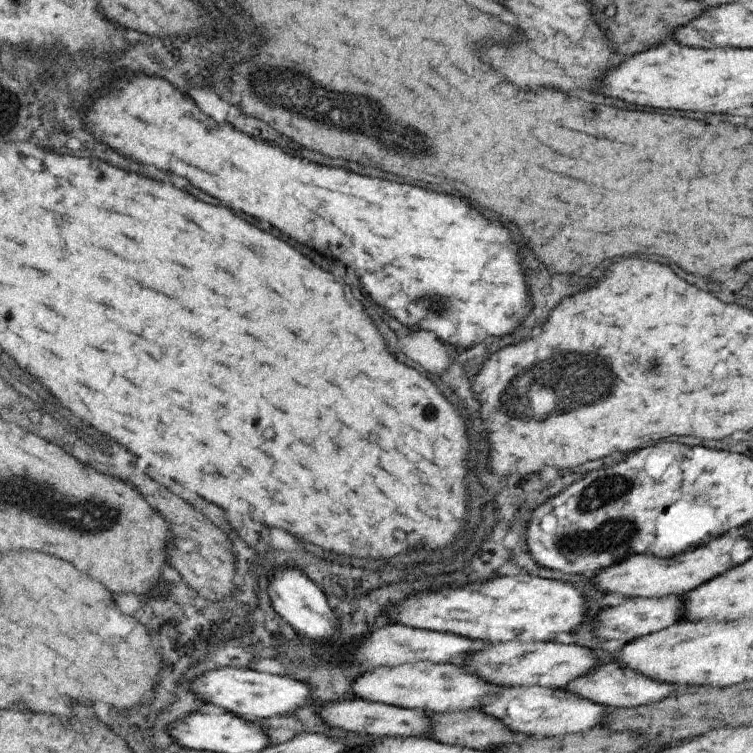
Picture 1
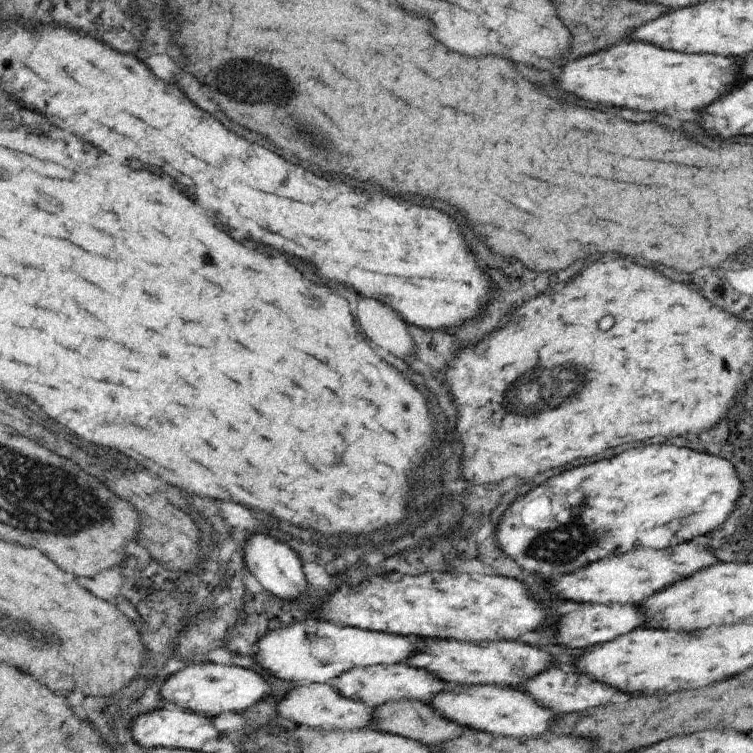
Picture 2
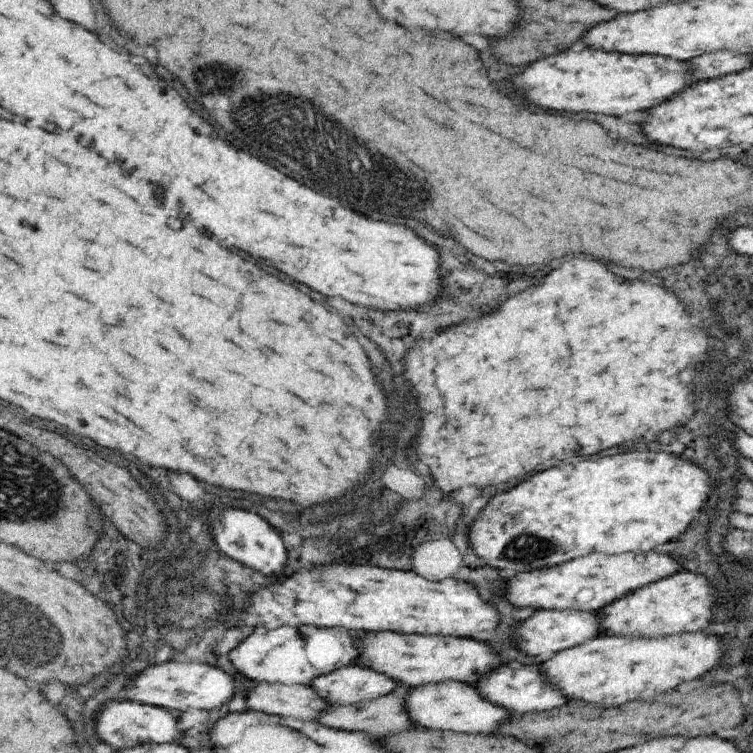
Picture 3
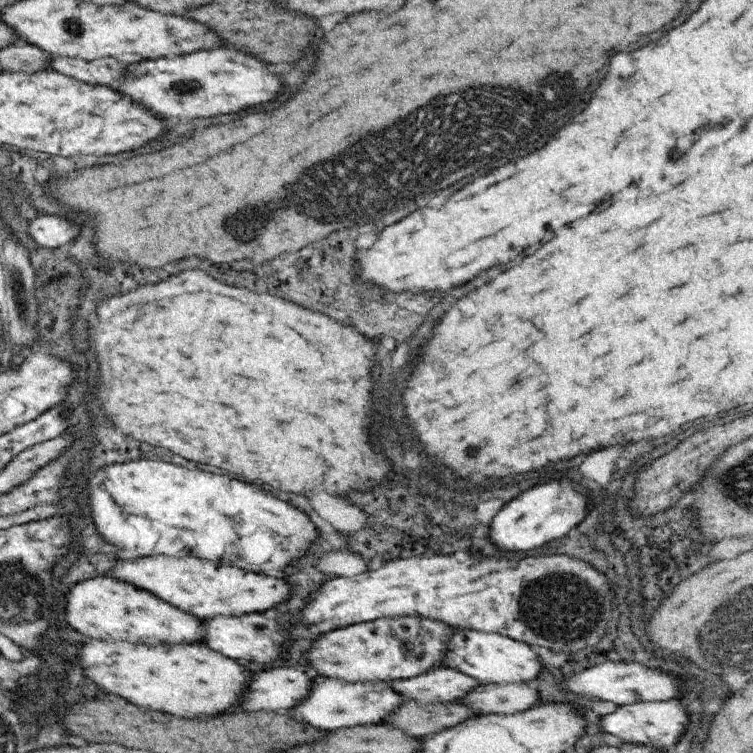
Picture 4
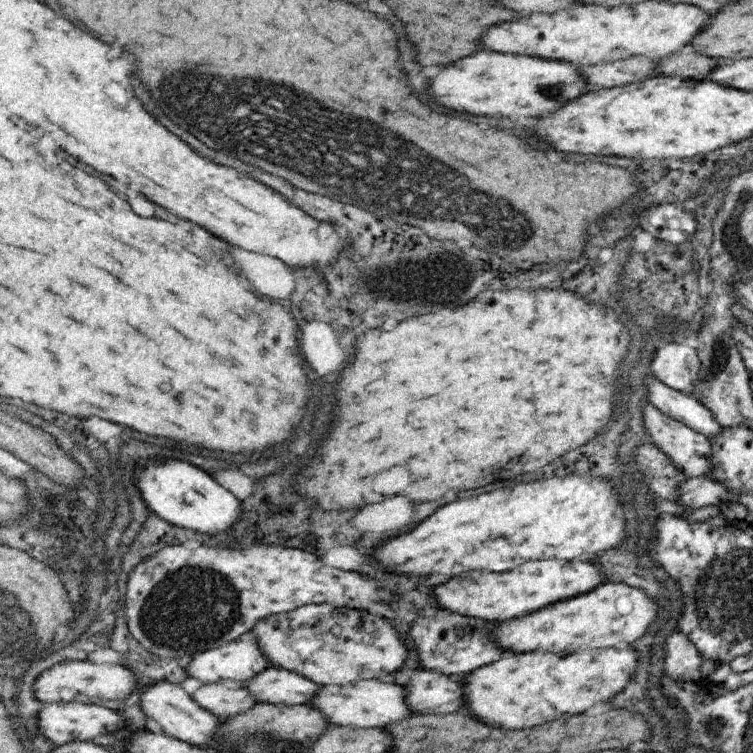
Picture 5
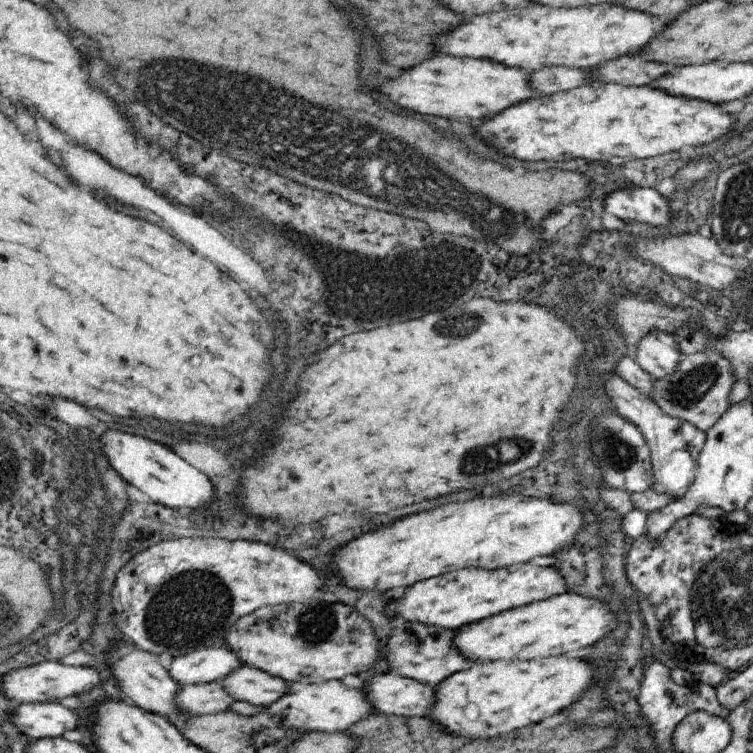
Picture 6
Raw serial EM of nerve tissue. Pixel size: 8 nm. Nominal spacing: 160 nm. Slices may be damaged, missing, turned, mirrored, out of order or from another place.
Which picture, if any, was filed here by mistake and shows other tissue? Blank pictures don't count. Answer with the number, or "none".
none

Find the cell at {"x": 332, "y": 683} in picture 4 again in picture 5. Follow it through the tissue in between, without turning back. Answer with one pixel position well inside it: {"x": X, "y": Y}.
{"x": 369, "y": 704}

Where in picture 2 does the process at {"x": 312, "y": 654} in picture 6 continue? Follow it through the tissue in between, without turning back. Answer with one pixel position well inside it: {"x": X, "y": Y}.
{"x": 477, "y": 663}

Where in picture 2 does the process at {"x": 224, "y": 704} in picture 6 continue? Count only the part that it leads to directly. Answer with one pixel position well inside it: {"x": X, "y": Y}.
{"x": 320, "y": 706}

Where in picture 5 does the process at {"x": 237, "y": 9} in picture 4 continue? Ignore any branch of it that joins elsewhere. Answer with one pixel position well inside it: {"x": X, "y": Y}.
{"x": 443, "y": 18}

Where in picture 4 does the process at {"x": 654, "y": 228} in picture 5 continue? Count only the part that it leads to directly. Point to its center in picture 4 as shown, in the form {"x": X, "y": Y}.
{"x": 50, "y": 232}

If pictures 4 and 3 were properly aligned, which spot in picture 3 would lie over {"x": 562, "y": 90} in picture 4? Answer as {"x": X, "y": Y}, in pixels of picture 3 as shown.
{"x": 190, "y": 90}

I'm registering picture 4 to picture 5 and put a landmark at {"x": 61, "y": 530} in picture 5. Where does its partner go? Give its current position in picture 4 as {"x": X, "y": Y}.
{"x": 691, "y": 530}

